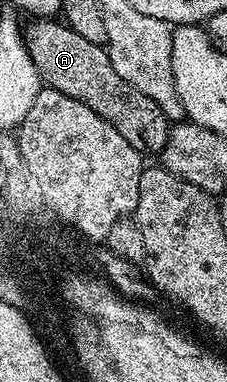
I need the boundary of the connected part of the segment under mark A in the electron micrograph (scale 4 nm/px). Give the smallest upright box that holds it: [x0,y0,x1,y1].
[24,20,168,152]

